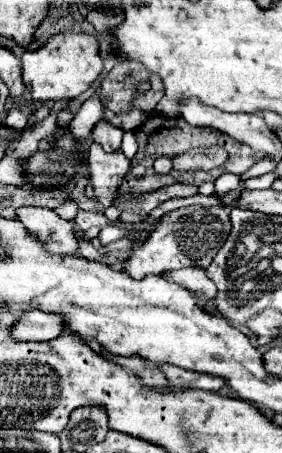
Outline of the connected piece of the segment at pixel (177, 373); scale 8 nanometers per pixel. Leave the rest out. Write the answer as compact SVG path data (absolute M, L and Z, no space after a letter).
M162 364L160 370L164 372L170 386L174 386L174 388L198 388L198 390L212 390L214 392L214 390L220 390L224 386L222 378L184 370L184 368L178 368L178 366Z

